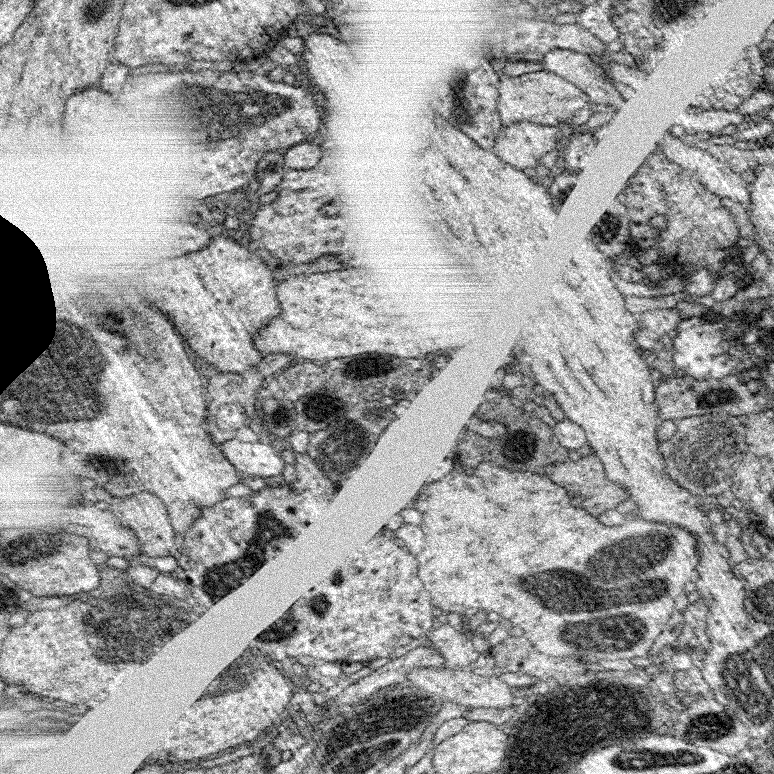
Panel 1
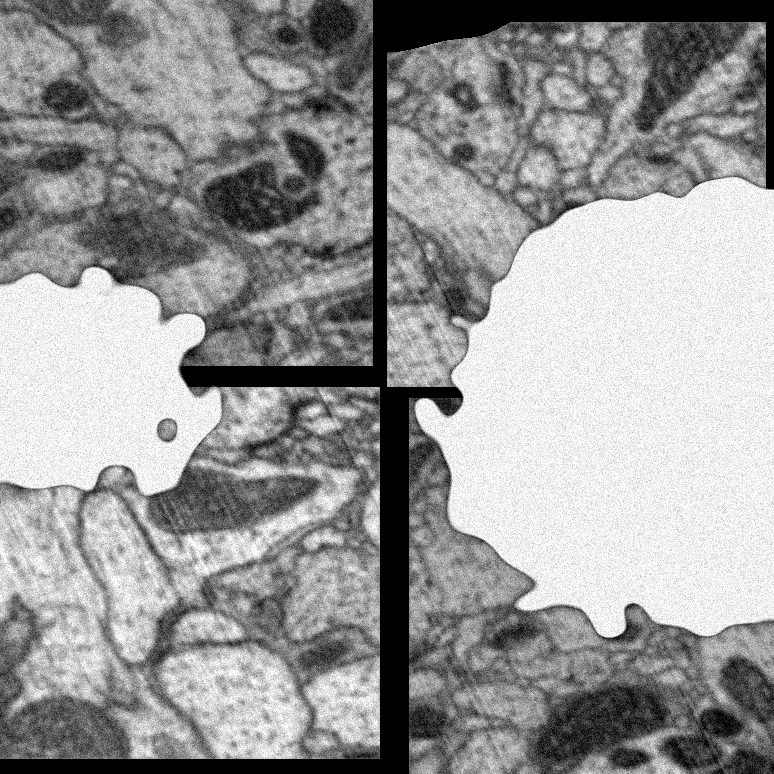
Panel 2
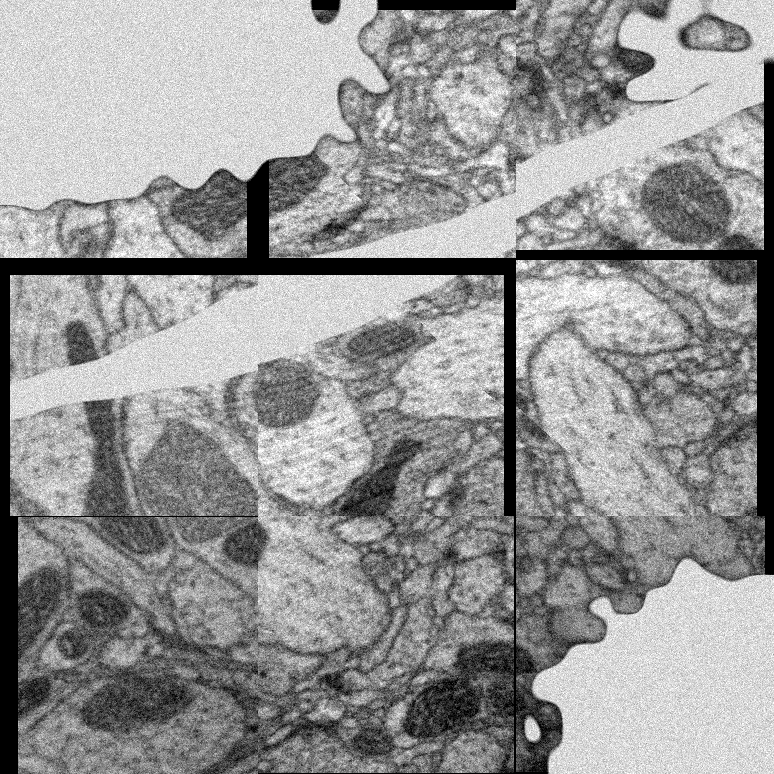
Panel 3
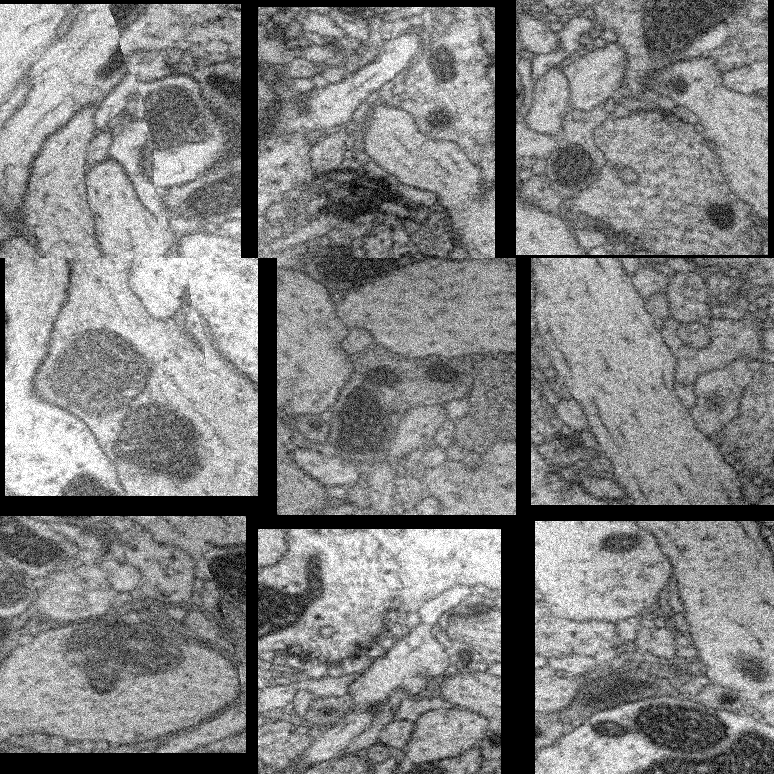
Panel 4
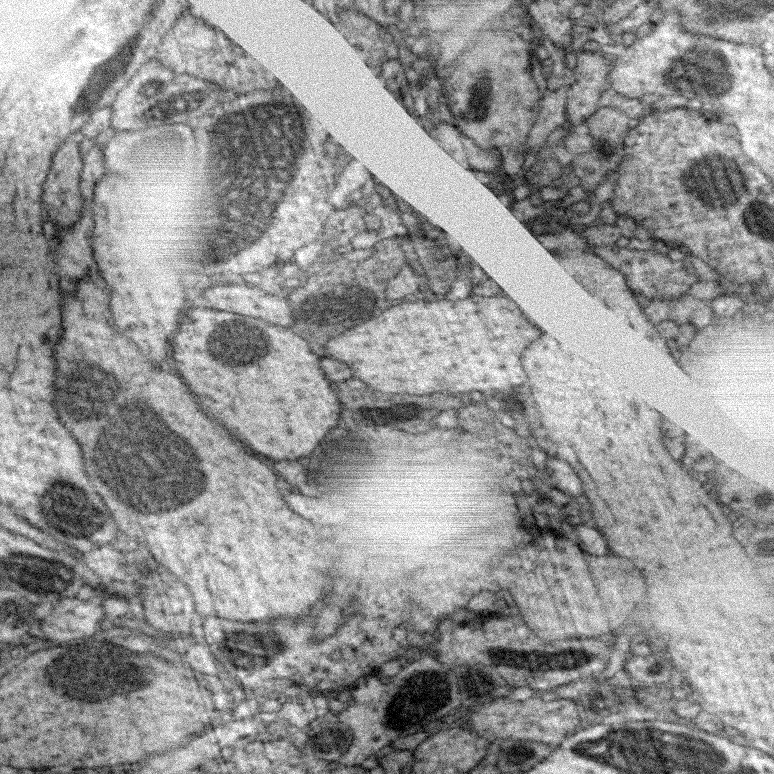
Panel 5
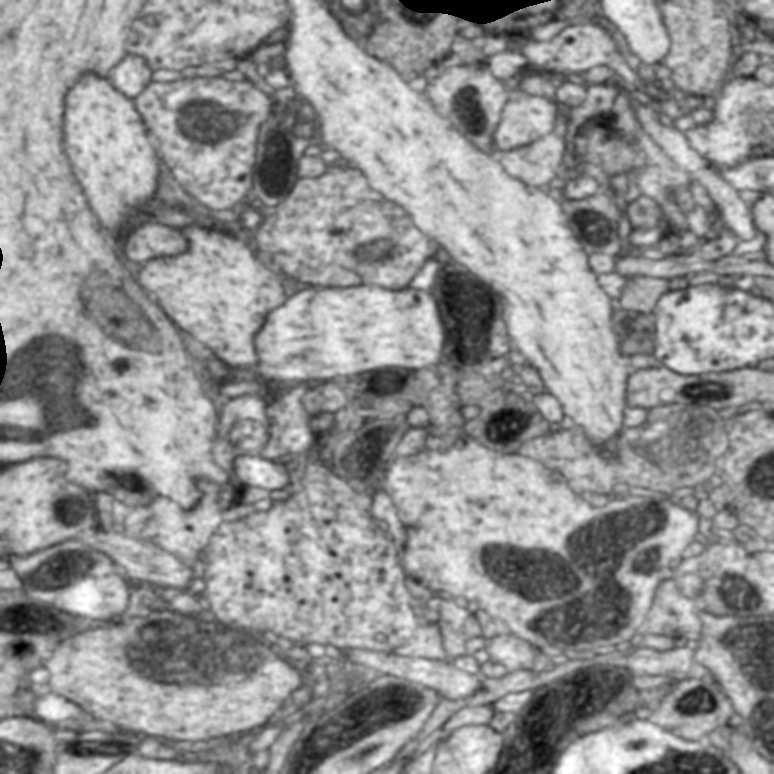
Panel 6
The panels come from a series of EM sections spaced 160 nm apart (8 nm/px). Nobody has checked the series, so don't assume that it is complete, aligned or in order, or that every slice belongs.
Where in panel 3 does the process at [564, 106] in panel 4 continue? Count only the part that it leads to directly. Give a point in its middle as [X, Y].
[558, 23]

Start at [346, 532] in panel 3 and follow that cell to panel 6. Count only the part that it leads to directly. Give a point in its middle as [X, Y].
[251, 470]

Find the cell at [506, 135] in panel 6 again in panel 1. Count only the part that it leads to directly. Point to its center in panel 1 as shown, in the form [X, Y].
[542, 97]

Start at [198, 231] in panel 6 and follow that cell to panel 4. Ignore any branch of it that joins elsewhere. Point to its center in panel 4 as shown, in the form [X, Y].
[281, 329]

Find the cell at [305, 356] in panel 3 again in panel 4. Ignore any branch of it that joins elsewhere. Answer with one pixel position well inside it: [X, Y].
[220, 251]

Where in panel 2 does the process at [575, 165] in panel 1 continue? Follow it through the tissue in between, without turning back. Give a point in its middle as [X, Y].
[697, 51]

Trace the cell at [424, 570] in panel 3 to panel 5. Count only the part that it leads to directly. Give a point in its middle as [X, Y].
[373, 629]

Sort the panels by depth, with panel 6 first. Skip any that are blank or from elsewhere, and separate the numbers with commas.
6, 1, 2, 4, 5, 3

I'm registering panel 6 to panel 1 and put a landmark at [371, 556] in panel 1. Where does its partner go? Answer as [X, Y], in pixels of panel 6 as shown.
[355, 542]

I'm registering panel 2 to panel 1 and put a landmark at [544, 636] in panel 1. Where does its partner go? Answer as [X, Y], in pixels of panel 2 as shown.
[554, 637]

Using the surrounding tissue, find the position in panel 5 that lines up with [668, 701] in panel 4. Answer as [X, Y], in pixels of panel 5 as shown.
[645, 726]

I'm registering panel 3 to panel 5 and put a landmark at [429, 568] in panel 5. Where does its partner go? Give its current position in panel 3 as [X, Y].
[450, 573]

